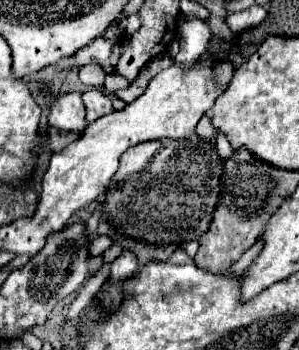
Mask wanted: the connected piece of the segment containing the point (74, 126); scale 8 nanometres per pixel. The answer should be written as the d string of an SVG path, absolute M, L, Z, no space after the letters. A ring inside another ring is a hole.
M78 91L64 93L50 101L50 127L60 131L84 131L86 129L86 113L82 107L82 97Z

